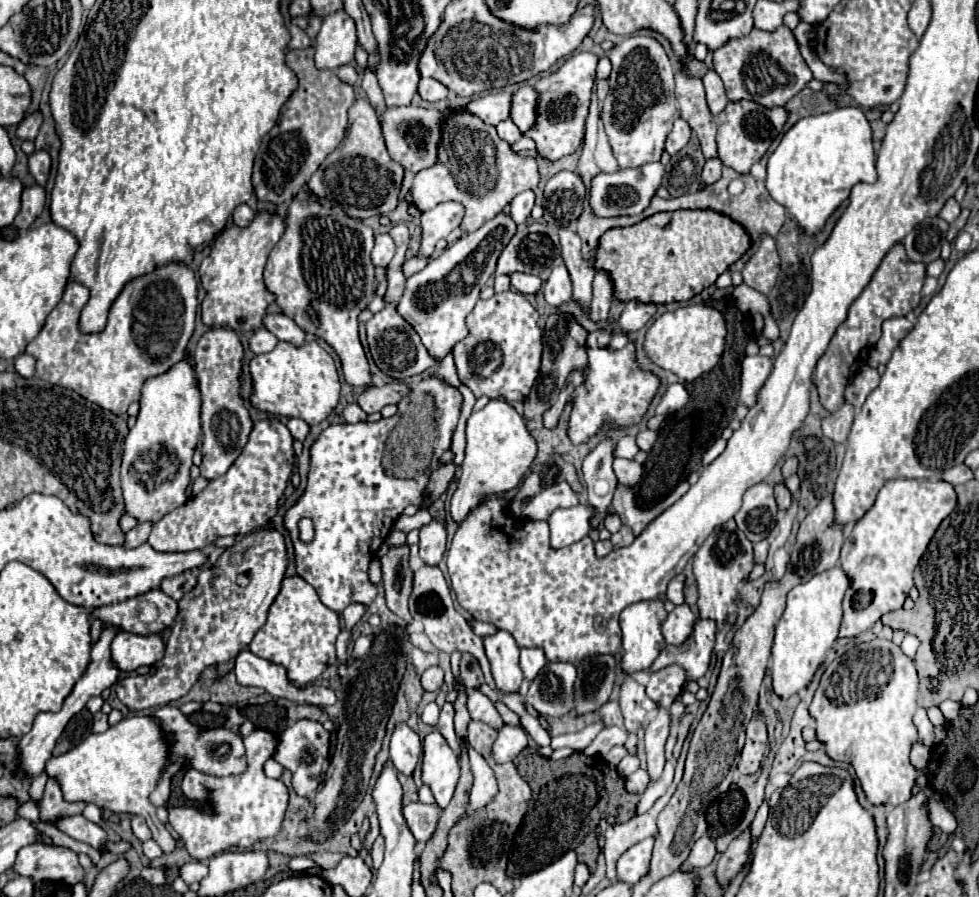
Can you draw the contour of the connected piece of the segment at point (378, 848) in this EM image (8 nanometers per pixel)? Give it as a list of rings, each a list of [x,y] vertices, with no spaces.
[[[378,834],[378,838],[374,840],[374,846],[372,846],[372,860],[374,860],[374,870],[380,868],[382,864],[382,858],[384,858],[384,836]]]

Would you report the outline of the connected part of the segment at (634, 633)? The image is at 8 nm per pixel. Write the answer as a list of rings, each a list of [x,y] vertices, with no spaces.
[[[652,600],[652,602],[638,602],[622,610],[620,614],[620,628],[622,628],[622,668],[624,672],[636,672],[636,670],[646,670],[650,664],[656,660],[658,652],[666,646],[664,636],[662,636],[662,622],[666,620],[668,612],[664,610],[662,600]]]

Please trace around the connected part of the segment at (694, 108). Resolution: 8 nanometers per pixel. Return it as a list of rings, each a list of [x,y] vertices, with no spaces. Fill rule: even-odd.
[[[680,66],[676,68],[676,98],[678,98],[680,116],[696,132],[704,156],[714,158],[716,156],[716,140],[714,140],[716,122],[714,122],[714,118],[706,106],[702,80],[684,76],[680,72]]]

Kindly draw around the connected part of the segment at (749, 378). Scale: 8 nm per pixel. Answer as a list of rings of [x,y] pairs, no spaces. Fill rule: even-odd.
[[[744,356],[742,382],[740,382],[740,402],[742,404],[746,404],[748,408],[754,406],[756,392],[766,382],[770,370],[772,370],[772,358],[764,358],[764,356],[748,358],[748,356]]]

